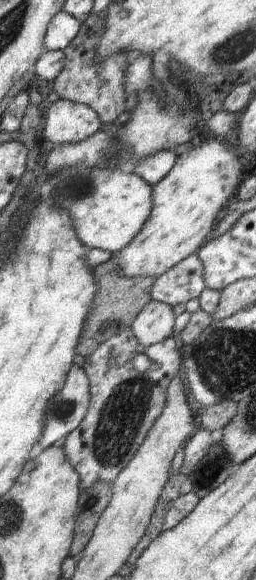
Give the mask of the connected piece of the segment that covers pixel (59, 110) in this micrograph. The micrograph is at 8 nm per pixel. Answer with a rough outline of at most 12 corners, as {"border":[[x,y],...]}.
{"border":[[58,99],[41,129],[52,143],[80,143],[104,127],[84,104]]}

